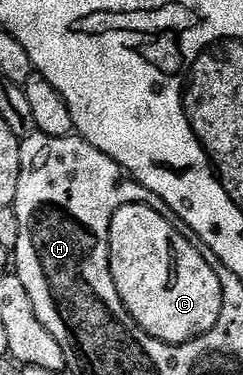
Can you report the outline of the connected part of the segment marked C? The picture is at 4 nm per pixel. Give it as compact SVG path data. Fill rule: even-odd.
M129 203L121 206L113 215L112 228L109 229L110 268L113 279L116 281L117 292L123 297L130 315L141 325L142 331L148 332L150 336L156 337L158 340L178 346L202 336L215 327L216 321L220 317L220 310L223 309L223 291L217 268L213 264L211 266L208 263L209 258L204 253L203 256L166 218L168 217L163 212L152 209L146 203Z

